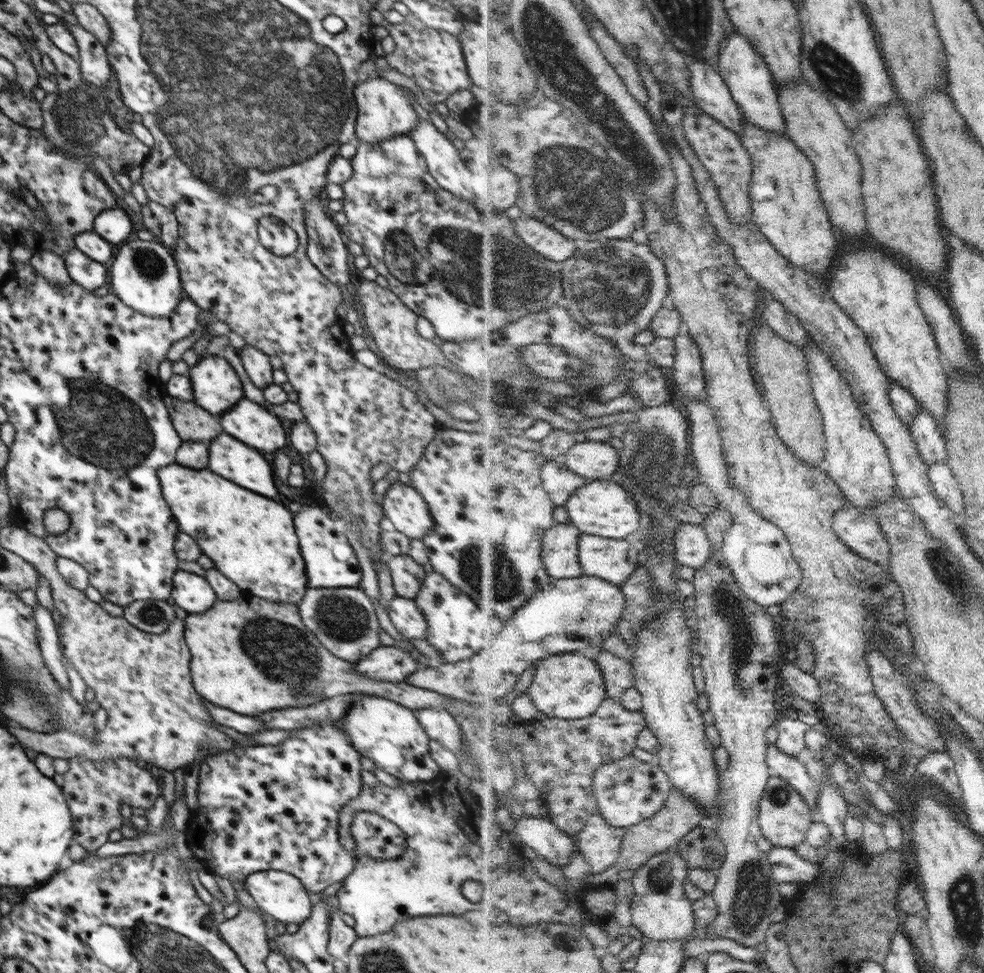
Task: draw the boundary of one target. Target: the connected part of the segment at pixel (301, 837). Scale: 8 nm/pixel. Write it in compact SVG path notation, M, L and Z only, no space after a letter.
M322 722L322 724L310 724L308 726L288 731L289 737L280 745L257 746L249 745L236 751L224 751L220 754L208 756L199 768L196 790L196 802L198 802L198 812L202 810L208 822L208 834L202 838L202 844L196 846L198 850L193 850L194 858L204 862L206 869L217 876L228 879L230 882L243 883L246 877L254 872L265 870L281 870L288 874L293 874L302 881L308 892L322 892L330 884L342 882L345 880L355 867L356 854L353 851L345 849L342 843L339 843L338 818L343 806L349 804L353 798L359 796L363 789L363 778L361 777L362 765L360 765L360 754L354 750L352 742L348 740L348 735L341 731L336 725L337 722Z

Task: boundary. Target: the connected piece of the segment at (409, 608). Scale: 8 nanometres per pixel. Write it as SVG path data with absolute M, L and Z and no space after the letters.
M396 595L390 601L387 610L394 628L406 639L424 640L427 638L427 622L414 599Z

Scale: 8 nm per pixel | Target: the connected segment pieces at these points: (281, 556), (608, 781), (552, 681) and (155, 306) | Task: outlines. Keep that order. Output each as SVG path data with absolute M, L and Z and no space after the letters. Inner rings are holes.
M176 462L162 467L162 470L158 469L158 479L164 500L175 516L179 530L195 539L202 552L214 560L214 566L224 576L228 576L236 586L246 588L254 596L264 600L288 604L302 600L308 578L304 560L300 556L298 536L292 524L292 512L286 510L286 506L260 494L254 494L246 488L240 488L234 482L228 482L210 470L190 470Z
M630 756L616 762L606 762L596 768L592 790L596 790L600 803L599 813L606 821L612 826L628 830L640 822L651 820L664 809L674 787L673 779L664 767Z
M574 651L551 654L542 660L530 694L536 698L536 706L548 717L566 719L594 717L609 698L605 674L598 661Z
M132 240L124 244L110 266L110 290L130 308L151 317L169 315L185 297L181 285L180 272L172 255L172 249L166 248L155 240L142 242Z

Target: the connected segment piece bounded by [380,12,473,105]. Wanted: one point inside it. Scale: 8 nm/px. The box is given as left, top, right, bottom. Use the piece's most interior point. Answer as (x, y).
(429, 56)

